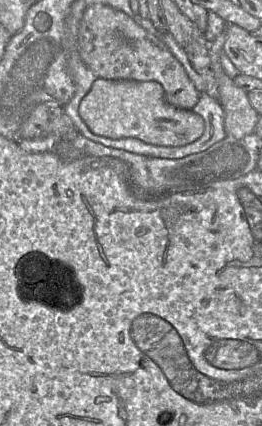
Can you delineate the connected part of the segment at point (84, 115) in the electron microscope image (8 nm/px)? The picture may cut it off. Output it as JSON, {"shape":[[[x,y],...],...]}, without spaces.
{"shape":[[[97,78],[89,92],[79,104],[79,115],[88,128],[96,135],[110,139],[136,138],[145,143],[177,147],[199,139],[205,128],[203,118],[193,110],[179,109],[165,100],[164,90],[156,81],[109,80]]]}

